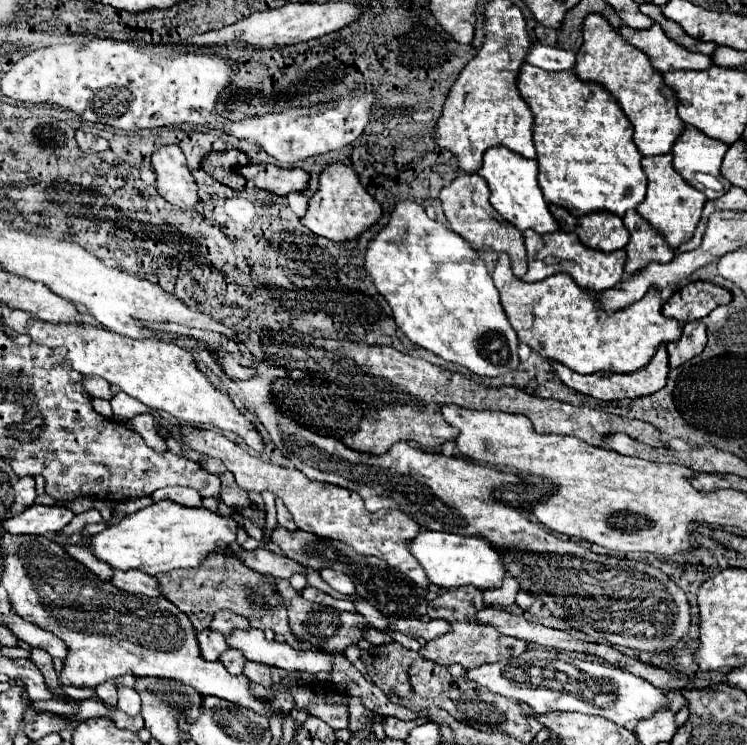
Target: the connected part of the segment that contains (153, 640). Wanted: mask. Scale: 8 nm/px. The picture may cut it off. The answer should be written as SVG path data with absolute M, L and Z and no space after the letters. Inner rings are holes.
M4 534L2 546L2 586L8 590L14 610L24 620L58 636L68 648L60 672L64 686L94 688L124 674L172 678L192 686L202 696L218 696L268 718L272 716L270 702L252 696L246 676L232 676L220 662L206 662L200 656L194 626L170 600L130 594L102 582L70 558L62 544L46 536ZM90 630L96 630L96 634ZM100 632L118 634L118 638Z

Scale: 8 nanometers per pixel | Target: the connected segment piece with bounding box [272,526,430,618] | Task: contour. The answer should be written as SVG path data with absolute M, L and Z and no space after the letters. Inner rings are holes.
M278 526L272 532L272 542L278 544L288 558L300 562L302 566L310 566L314 570L332 568L332 570L348 574L356 586L356 594L362 596L364 600L368 600L386 618L420 618L426 614L426 606L430 602L428 590L422 586L416 586L416 582L412 582L408 576L404 576L402 572L388 566L384 560L380 560L376 556L362 556L342 542L318 538L318 536L304 532L304 530L288 532L282 526Z

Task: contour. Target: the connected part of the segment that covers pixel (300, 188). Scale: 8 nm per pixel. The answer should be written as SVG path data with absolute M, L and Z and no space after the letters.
M248 164L240 168L240 174L248 182L254 182L258 188L268 190L278 196L304 192L310 180L310 174L300 168L280 168L272 164Z

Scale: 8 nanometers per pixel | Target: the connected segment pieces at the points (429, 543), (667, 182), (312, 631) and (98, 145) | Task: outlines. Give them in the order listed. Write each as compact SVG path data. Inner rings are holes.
M420 532L414 540L408 542L408 548L412 552L412 556L420 562L420 566L424 568L428 580L438 586L438 588L458 588L464 584L474 584L480 590L486 588L498 588L500 582L504 580L504 564L502 564L502 556L488 546L486 540L482 538L466 538L466 536L458 536L458 534L448 534L448 532Z
M672 154L644 156L642 168L648 176L648 192L646 192L644 202L638 206L638 212L654 228L658 228L664 234L666 242L676 250L682 242L692 238L696 224L700 220L700 214L702 214L702 206L706 202L706 196L700 190L692 188L688 182L684 182L684 178L680 178L680 174L672 166Z
M270 580L278 594L282 596L282 602L288 610L288 618L290 618L290 628L294 632L296 638L306 640L318 648L326 648L326 650L344 650L346 646L358 642L364 636L364 630L370 628L370 624L364 620L364 616L360 614L350 614L350 612L340 612L336 608L330 606L322 606L322 604L314 604L302 598L302 594L298 590L294 590L290 586L288 580Z
M82 130L76 132L76 142L78 142L78 148L86 154L98 154L98 152L108 150L108 142L104 138L94 136L94 134L86 134Z

